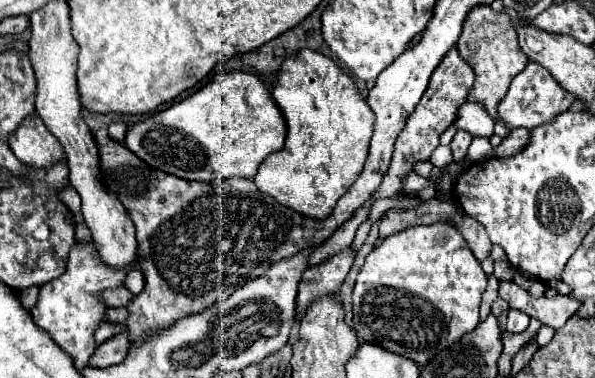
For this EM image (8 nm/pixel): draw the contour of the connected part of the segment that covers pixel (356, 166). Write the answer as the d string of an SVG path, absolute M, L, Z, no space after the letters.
M300 49L294 57L288 57L280 65L276 85L272 87L272 99L284 115L286 141L278 153L268 155L264 159L254 177L254 183L258 191L272 195L278 203L298 211L300 215L326 219L332 213L336 201L352 187L352 183L358 179L364 167L368 143L376 121L374 111L362 99L354 79L348 73L344 73L330 57L312 49Z

